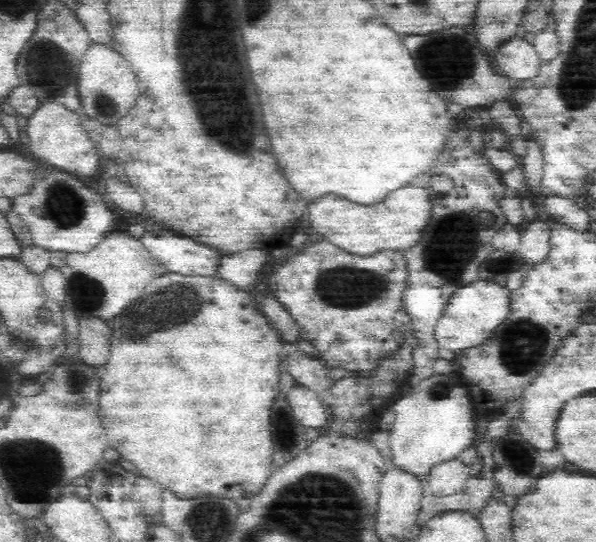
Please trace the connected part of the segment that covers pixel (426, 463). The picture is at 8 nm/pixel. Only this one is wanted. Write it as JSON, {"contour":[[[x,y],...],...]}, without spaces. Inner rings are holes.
{"contour":[[[434,374],[413,384],[412,389],[403,396],[399,398],[392,397],[388,408],[394,410],[394,421],[385,427],[388,433],[389,455],[387,463],[389,468],[410,474],[420,484],[420,495],[425,495],[429,492],[431,469],[439,463],[457,457],[460,450],[468,444],[473,444],[478,435],[471,421],[471,412],[473,410],[471,401],[467,397],[458,375]]]}

